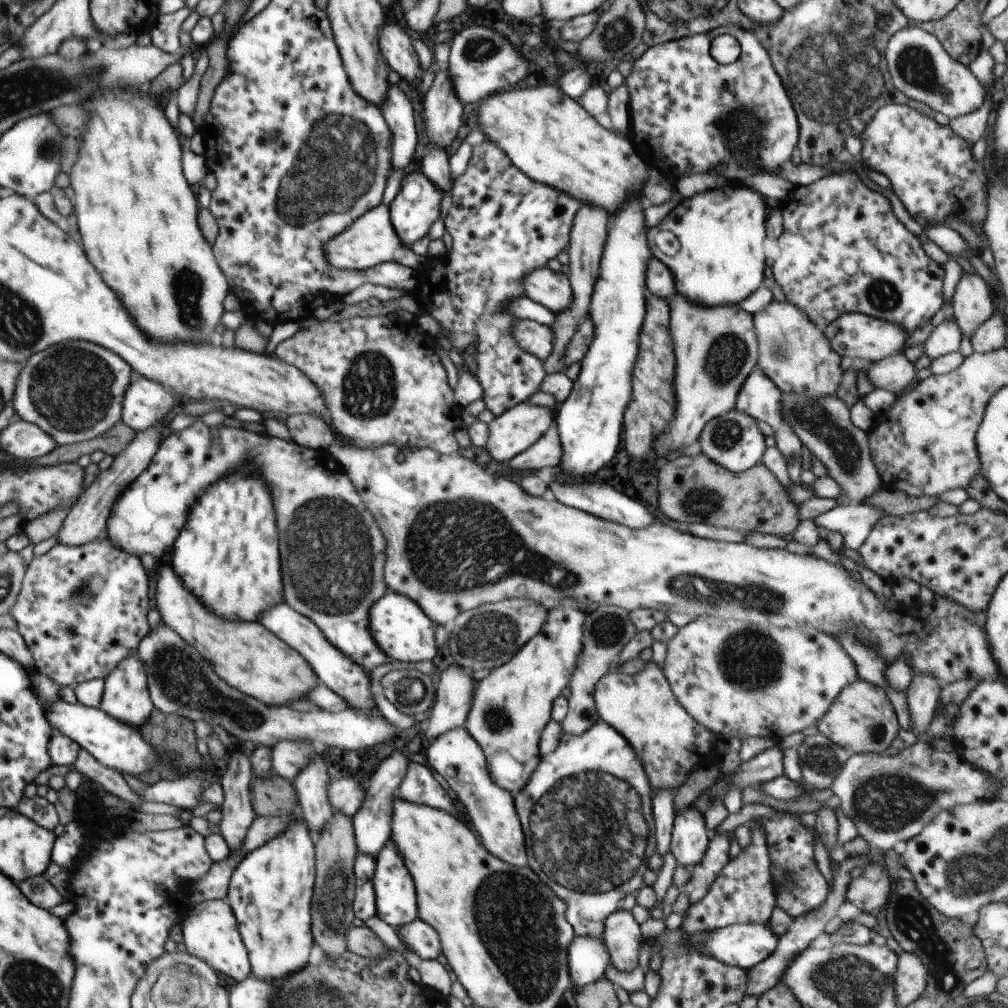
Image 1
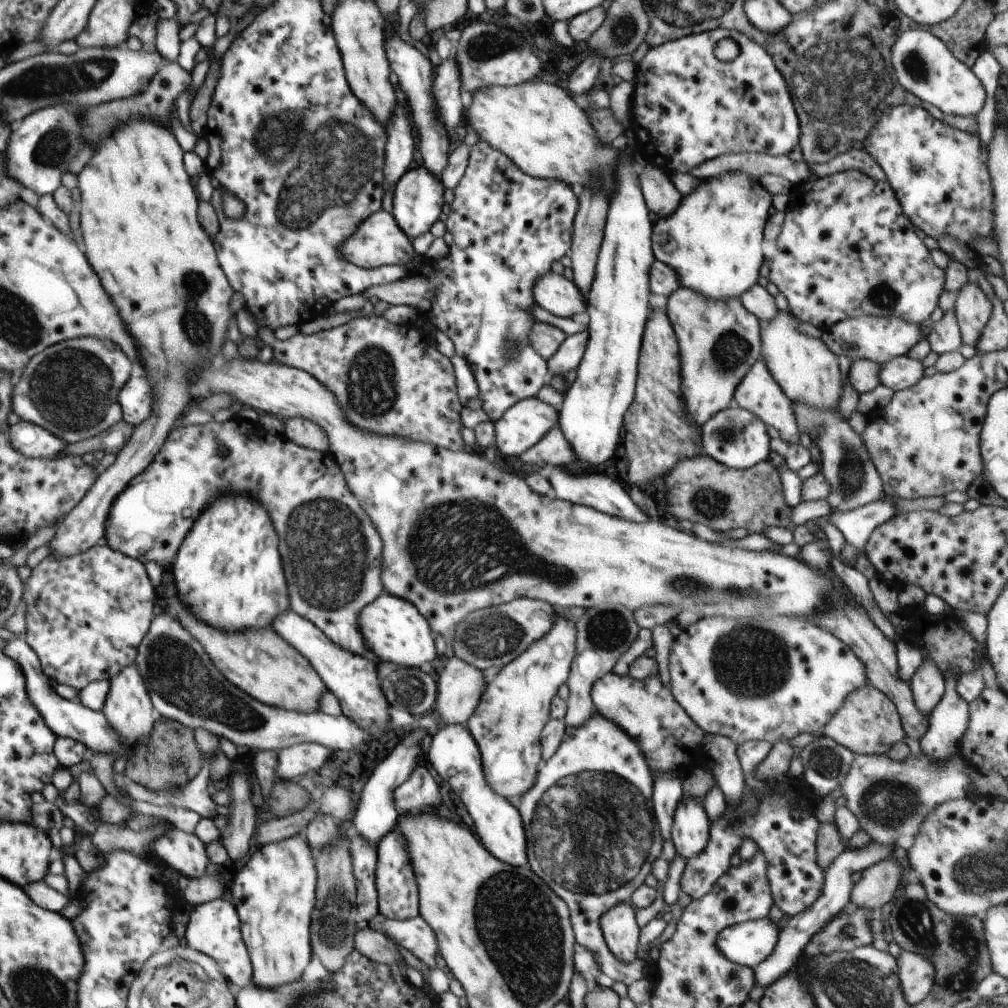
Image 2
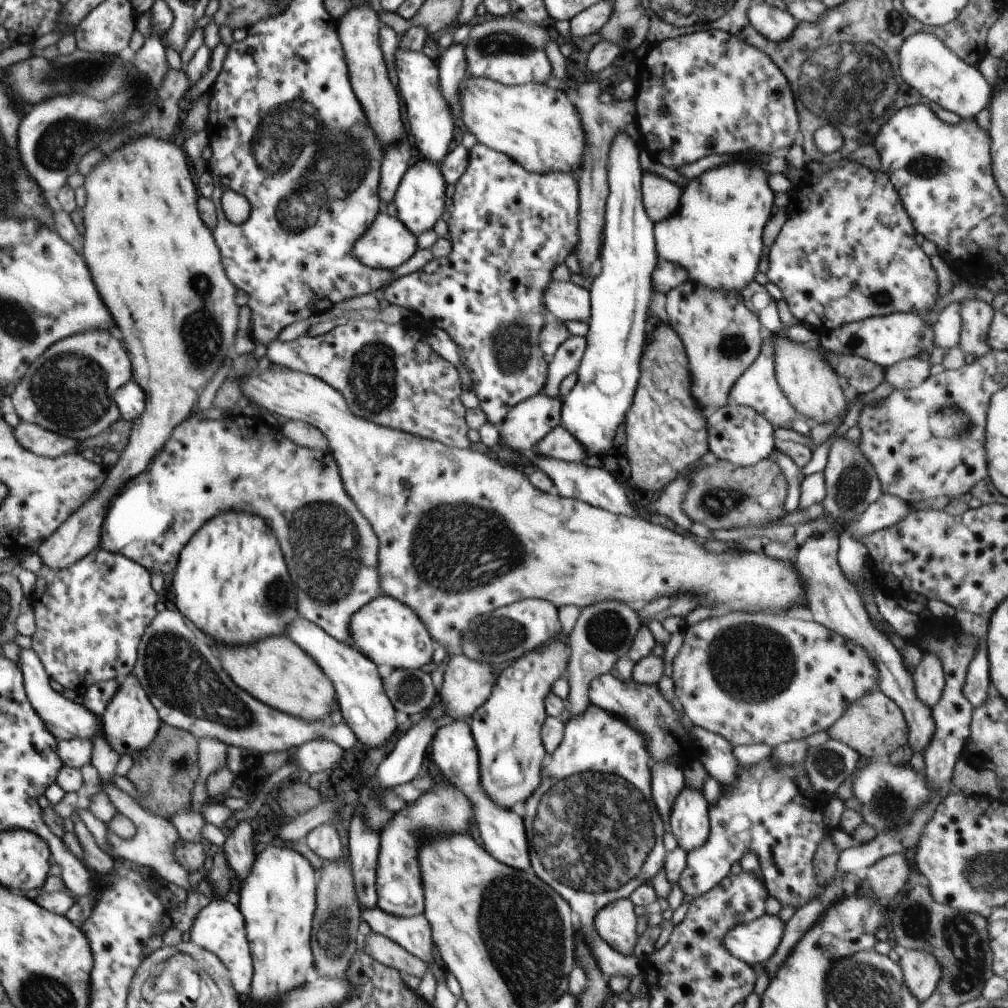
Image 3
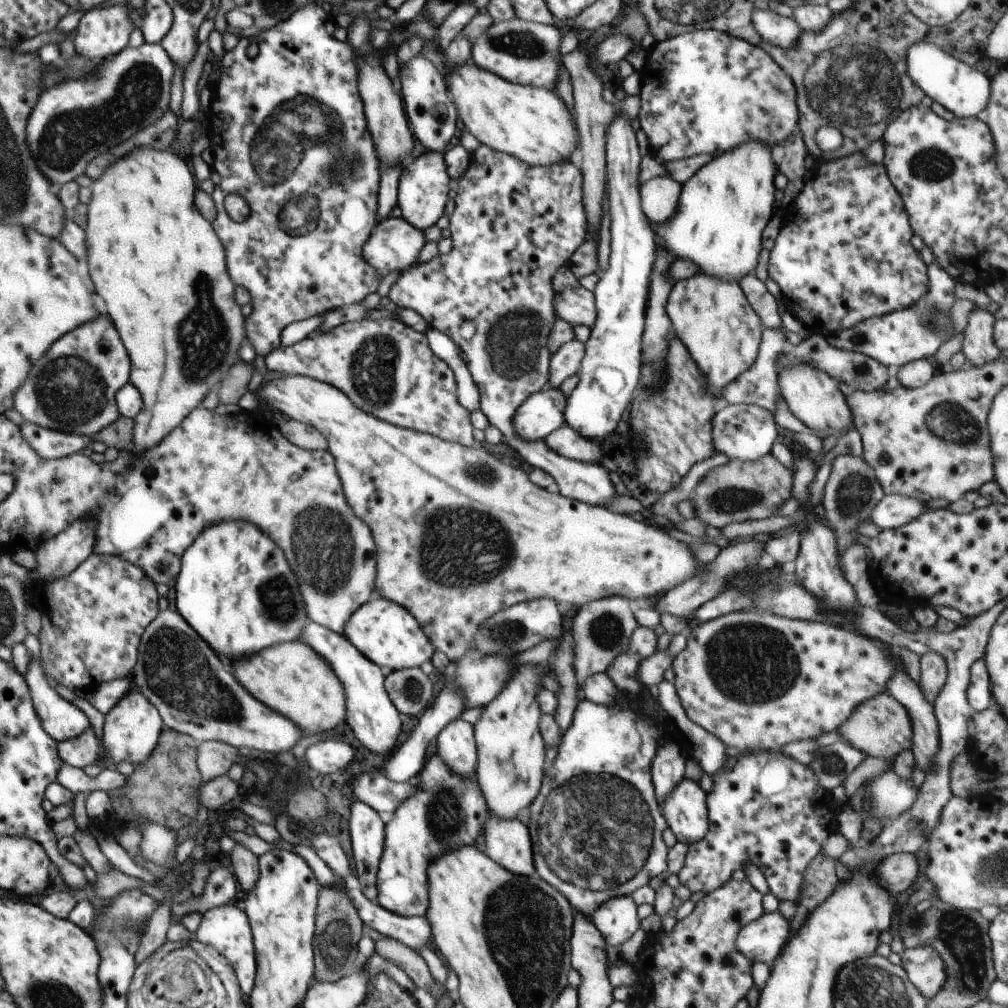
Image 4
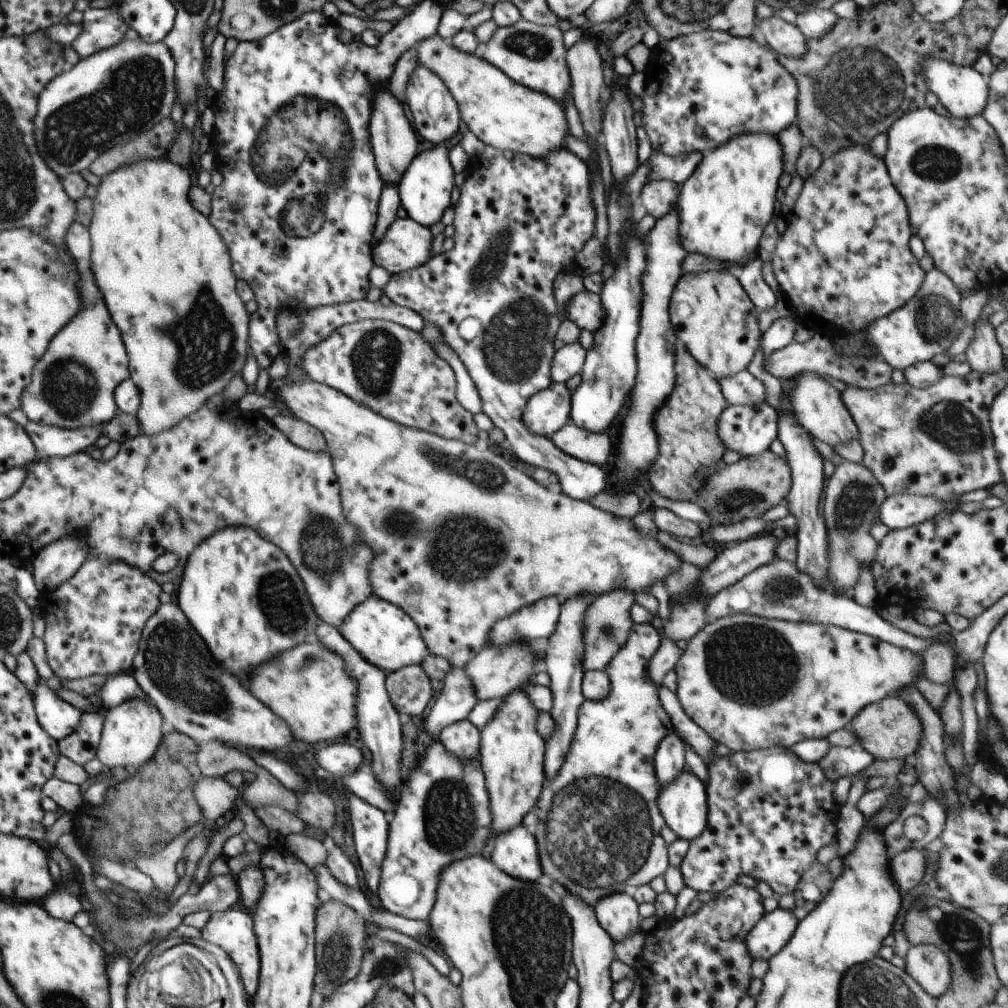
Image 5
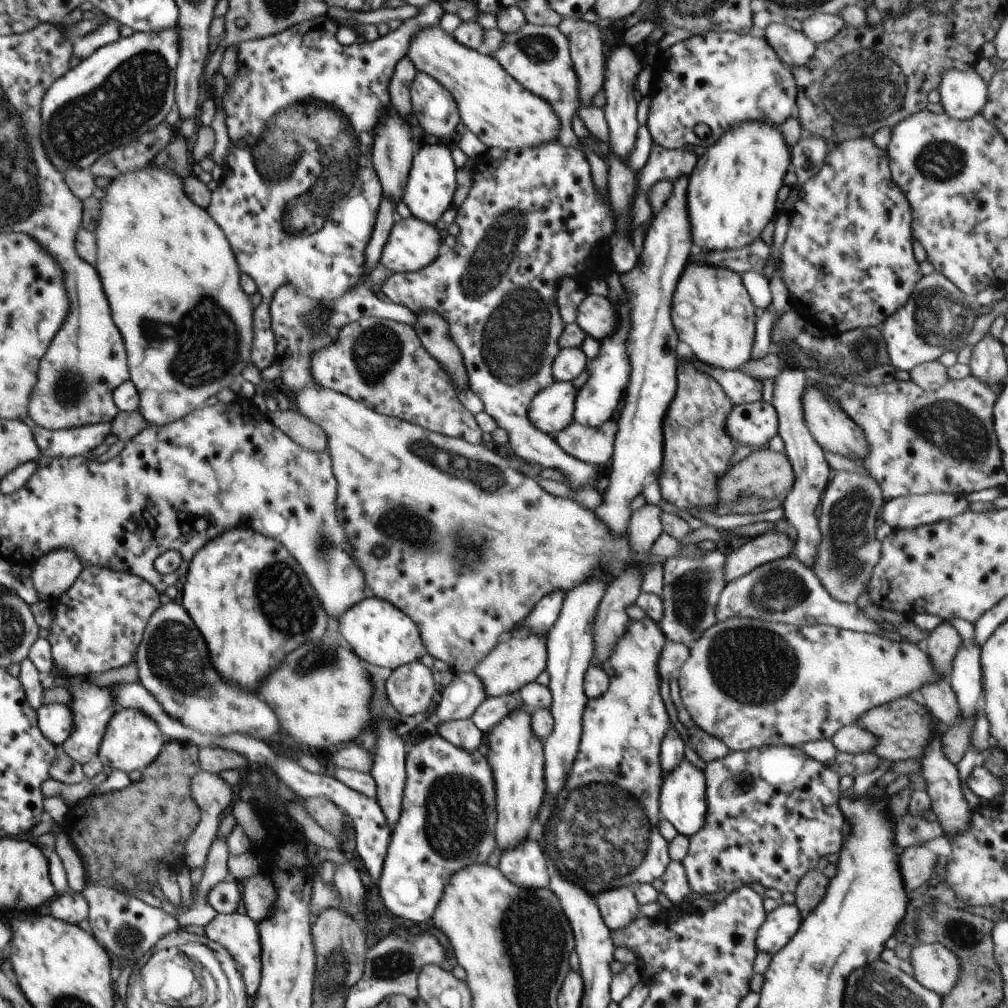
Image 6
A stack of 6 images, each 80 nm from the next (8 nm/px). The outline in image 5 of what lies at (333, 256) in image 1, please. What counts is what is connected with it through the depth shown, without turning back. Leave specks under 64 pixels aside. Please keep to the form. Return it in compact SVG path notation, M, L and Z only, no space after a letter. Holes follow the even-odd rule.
M408 217L397 218L373 246L373 264L386 268L391 276L418 268L432 258L433 239L430 227Z

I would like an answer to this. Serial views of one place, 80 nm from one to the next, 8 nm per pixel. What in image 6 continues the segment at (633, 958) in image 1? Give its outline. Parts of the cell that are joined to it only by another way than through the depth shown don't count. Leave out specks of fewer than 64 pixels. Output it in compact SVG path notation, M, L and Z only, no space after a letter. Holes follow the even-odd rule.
M628 887L608 889L596 896L596 902L606 926L611 930L624 928L639 911L635 893Z

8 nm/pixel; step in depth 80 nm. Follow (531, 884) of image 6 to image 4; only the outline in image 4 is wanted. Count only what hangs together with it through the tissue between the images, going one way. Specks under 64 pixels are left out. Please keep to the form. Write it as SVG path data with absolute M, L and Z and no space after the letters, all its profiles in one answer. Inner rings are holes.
M489 812L482 832L486 837L485 853L501 867L512 874L530 876L534 874L534 858L532 846L534 846L528 827L516 819L499 819Z

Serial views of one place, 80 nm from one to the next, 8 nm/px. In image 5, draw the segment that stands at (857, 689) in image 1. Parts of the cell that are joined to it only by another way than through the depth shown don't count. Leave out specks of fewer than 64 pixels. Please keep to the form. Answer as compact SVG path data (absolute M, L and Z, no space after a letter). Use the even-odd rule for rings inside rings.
M898 694L865 706L850 722L862 745L875 759L912 759L923 737L923 726L916 711Z

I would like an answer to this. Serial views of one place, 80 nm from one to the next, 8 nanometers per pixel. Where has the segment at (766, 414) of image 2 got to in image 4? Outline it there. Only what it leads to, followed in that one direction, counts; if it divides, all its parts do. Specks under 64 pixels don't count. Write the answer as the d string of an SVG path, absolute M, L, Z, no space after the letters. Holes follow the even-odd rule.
M783 327L763 330L757 359L748 370L745 370L738 378L735 378L723 388L723 396L728 401L728 404L756 405L760 406L760 408L768 409L772 414L775 413L776 400L778 400L780 392L777 380L777 358L784 350L786 340L786 330Z

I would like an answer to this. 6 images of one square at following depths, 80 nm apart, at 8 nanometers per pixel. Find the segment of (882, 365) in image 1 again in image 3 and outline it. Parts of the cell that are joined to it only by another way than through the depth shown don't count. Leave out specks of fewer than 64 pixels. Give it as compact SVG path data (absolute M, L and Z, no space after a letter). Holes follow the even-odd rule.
M919 357L904 359L886 369L885 380L895 389L913 389L930 376L931 366L929 362Z

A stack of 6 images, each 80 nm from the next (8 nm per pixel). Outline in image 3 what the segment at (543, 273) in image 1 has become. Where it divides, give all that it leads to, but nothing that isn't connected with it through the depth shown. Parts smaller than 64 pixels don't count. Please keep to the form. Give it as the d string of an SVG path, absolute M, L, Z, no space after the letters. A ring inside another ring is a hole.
M551 281L543 294L548 311L559 321L588 320L591 315L591 294L582 286L568 282Z

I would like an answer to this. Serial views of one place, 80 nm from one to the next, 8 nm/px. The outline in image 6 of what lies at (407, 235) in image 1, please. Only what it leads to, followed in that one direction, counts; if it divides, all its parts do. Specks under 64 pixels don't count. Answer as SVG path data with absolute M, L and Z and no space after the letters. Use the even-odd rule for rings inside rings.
M441 142L418 146L403 196L412 216L433 225L440 220L442 214L451 208L457 187L457 169L451 149Z

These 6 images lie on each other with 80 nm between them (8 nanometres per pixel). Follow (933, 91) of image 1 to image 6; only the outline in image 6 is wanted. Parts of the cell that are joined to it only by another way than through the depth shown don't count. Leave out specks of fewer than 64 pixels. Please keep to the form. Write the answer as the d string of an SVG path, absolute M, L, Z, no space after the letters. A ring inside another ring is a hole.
M974 68L967 71L945 71L937 89L944 112L950 118L961 121L980 113L988 96L987 84Z

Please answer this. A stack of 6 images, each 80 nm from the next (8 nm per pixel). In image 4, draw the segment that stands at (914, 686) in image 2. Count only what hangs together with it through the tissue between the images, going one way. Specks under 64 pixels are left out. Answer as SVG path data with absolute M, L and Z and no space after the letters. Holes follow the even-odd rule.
M927 652L920 657L920 688L923 695L934 704L947 681L947 662L937 652Z

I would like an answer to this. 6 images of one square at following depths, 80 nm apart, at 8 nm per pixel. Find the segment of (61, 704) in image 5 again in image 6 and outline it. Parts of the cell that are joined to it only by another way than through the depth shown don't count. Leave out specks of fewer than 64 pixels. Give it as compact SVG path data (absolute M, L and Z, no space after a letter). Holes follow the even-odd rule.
M46 703L38 710L38 723L44 736L60 746L74 732L74 714L62 703Z

